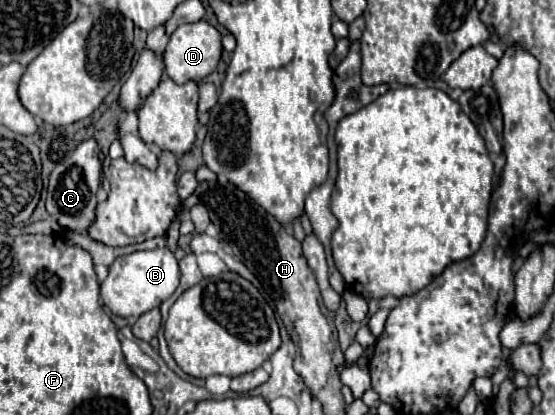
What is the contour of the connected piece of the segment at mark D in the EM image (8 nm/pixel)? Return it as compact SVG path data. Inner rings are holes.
M206 20L182 24L180 28L176 28L176 32L172 32L170 42L164 50L166 74L176 84L184 84L188 80L200 82L202 78L206 78L216 68L216 64L220 62L220 56L222 56L222 36L214 26L210 26Z

